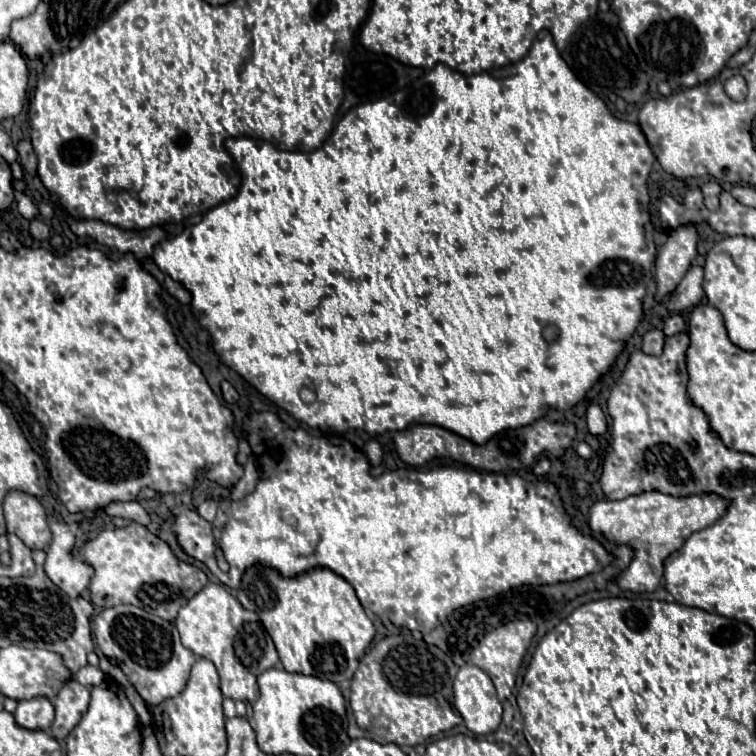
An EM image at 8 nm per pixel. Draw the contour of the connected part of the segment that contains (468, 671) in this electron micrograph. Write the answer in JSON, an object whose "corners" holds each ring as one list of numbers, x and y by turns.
{"corners":[[476,665,460,667,454,679,454,707,474,735,494,733,502,721,502,705,492,679]]}

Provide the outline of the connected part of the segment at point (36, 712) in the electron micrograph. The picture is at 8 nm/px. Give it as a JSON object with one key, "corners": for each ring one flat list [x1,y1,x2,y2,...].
{"corners":[[32,697,32,699,18,701,14,719,20,727,48,731,54,719,54,705,48,697]]}

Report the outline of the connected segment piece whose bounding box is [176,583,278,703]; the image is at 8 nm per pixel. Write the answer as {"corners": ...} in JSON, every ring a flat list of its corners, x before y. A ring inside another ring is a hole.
{"corners":[[208,583,178,611,176,627,186,649,216,665,224,697,244,703,254,703,258,699,256,679,266,669,278,665,278,653,274,651,274,643,270,635,266,635,256,613,246,611,224,585]]}

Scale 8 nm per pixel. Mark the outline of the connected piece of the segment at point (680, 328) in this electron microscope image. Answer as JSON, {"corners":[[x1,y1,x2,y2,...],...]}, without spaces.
{"corners":[[678,313,671,314,664,323,663,332,670,337,686,330,687,326,682,316]]}

